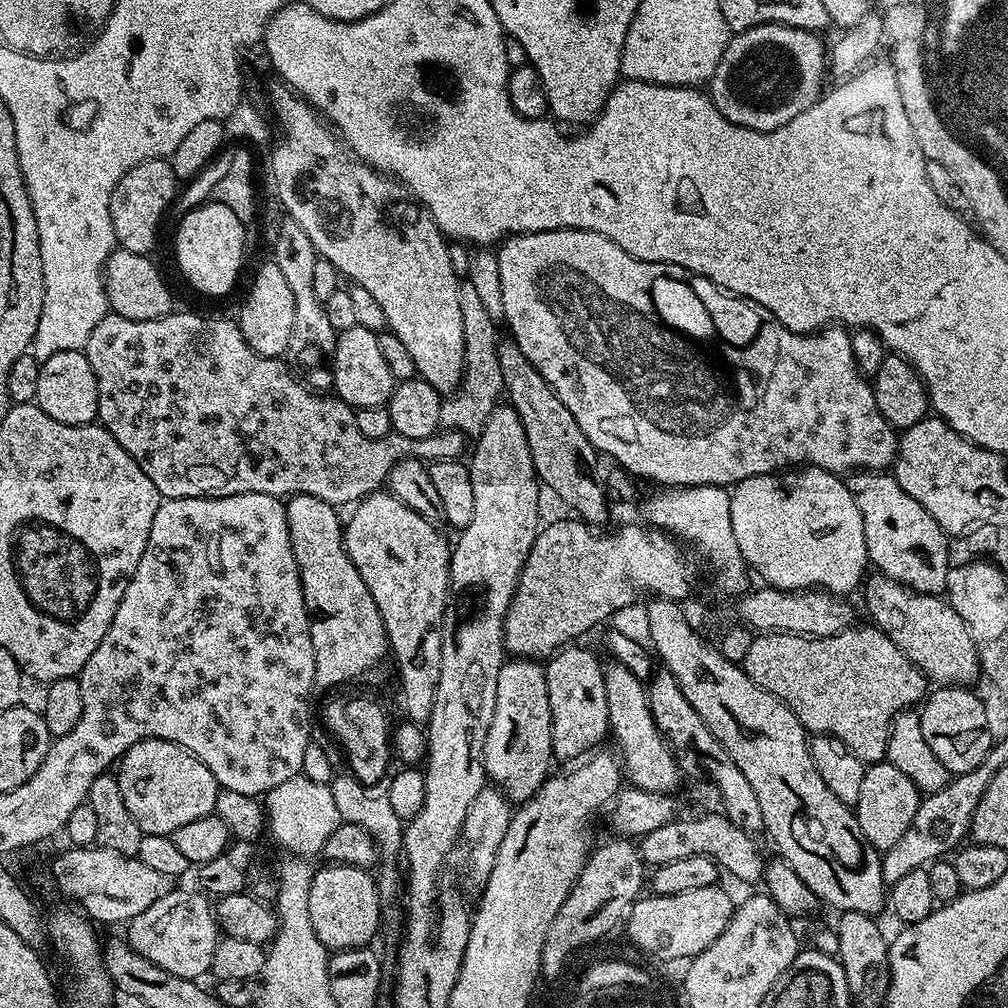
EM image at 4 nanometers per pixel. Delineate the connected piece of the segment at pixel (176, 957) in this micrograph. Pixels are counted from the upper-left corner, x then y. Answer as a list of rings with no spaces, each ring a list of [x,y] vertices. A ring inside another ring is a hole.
[[[173,890],[166,894],[166,898],[158,898],[150,910],[142,910],[142,914],[135,916],[127,928],[126,939],[135,952],[154,962],[154,966],[162,966],[162,970],[178,974],[178,978],[199,981],[200,975],[212,967],[218,939],[216,913],[213,901],[199,890]]]

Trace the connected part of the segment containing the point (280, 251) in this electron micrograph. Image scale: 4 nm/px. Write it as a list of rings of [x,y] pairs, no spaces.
[[[289,218],[284,222],[276,236],[276,245],[273,246],[270,256],[275,260],[278,270],[282,270],[294,298],[294,330],[290,330],[287,355],[292,356],[291,363],[299,369],[302,376],[304,371],[303,379],[313,389],[324,390],[332,383],[332,355],[336,349],[338,333],[334,326],[330,326],[324,301],[314,298],[314,262],[318,259],[314,242],[310,242],[306,230],[302,230],[298,222]]]

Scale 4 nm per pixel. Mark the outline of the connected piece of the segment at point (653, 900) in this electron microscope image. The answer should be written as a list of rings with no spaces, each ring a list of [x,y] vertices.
[[[719,883],[710,886],[702,886],[702,890],[682,890],[682,894],[670,894],[669,896],[645,895],[637,899],[632,908],[628,911],[626,925],[628,924],[628,936],[632,939],[632,944],[636,948],[641,948],[644,952],[649,952],[652,956],[657,956],[660,960],[680,960],[697,956],[730,922],[734,911],[734,899],[726,889],[720,888]]]

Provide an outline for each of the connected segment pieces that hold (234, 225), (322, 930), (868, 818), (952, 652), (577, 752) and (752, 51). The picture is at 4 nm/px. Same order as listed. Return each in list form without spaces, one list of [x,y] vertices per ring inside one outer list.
[[[215,202],[192,208],[176,228],[176,264],[180,272],[200,292],[224,296],[236,284],[244,264],[246,225],[230,209]]]
[[[328,864],[323,867],[313,871],[310,886],[310,922],[314,924],[318,942],[322,942],[329,950],[369,947],[382,928],[382,905],[373,873],[369,869],[355,868],[349,864]]]
[[[881,762],[878,764],[869,764],[864,769],[862,778],[862,791],[858,794],[858,802],[854,806],[858,826],[862,826],[862,834],[866,834],[866,842],[874,846],[876,851],[883,854],[906,834],[906,826],[910,826],[910,818],[918,810],[922,799],[922,794],[902,774],[902,770],[895,768],[893,764]]]
[[[872,574],[864,588],[864,604],[872,615],[871,623],[881,628],[933,685],[972,686],[976,679],[981,679],[974,638],[947,599],[936,594],[914,592],[889,576]]]
[[[565,646],[559,652],[553,652],[543,665],[546,694],[550,702],[552,755],[557,761],[576,762],[587,757],[603,745],[600,743],[604,736],[606,740],[610,732],[604,668],[596,661],[596,656],[590,649],[576,647],[580,646]]]
[[[759,24],[745,32],[735,33],[729,39],[722,62],[718,62],[718,70],[714,70],[710,81],[714,106],[731,124],[746,126],[750,130],[773,132],[786,126],[790,118],[798,118],[798,114],[815,104],[825,91],[824,75],[827,77],[830,72],[829,53],[820,38],[817,33],[785,24]]]

